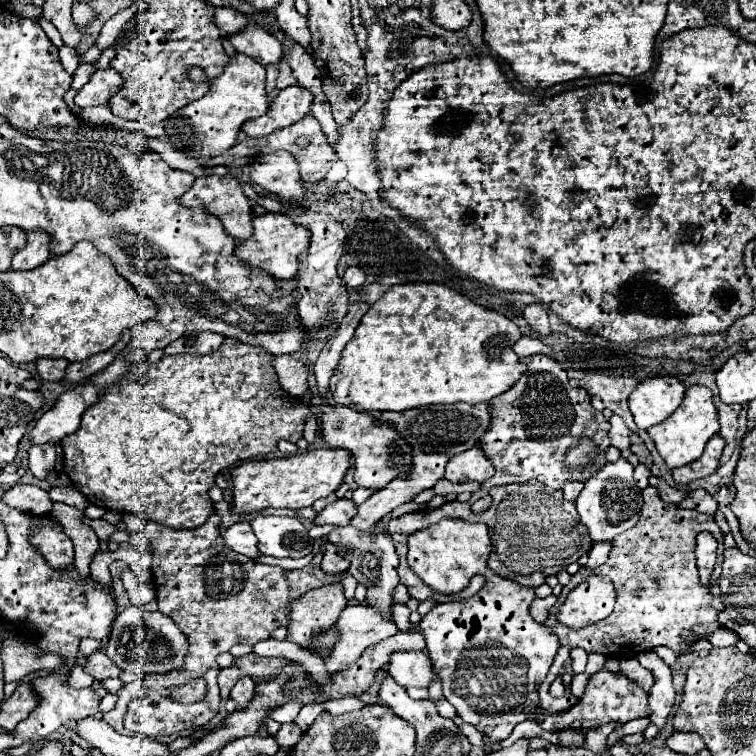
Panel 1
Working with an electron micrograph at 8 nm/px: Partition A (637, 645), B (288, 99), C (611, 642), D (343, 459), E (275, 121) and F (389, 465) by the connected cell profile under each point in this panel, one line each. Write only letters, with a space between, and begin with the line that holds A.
A C
B E
D
F

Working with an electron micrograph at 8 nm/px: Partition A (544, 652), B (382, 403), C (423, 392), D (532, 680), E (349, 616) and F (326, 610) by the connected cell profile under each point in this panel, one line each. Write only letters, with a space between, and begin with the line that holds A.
A D
B C
E
F

